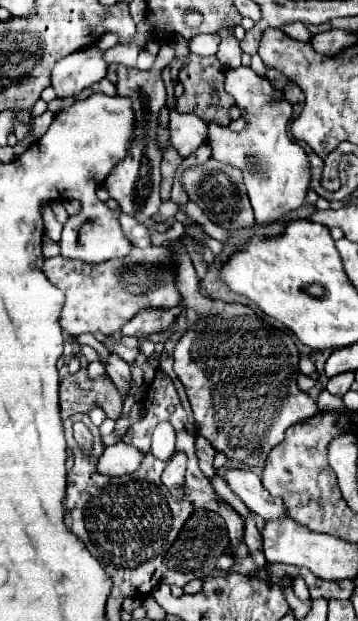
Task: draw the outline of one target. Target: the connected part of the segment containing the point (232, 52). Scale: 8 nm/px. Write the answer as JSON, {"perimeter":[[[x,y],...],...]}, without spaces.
{"perimeter":[[[228,25],[224,29],[218,31],[218,35],[222,37],[222,43],[220,43],[220,49],[216,53],[216,57],[220,59],[220,63],[228,69],[236,69],[240,67],[240,57],[242,57],[242,49],[240,49],[240,43],[232,37],[232,27],[234,25]]]}

